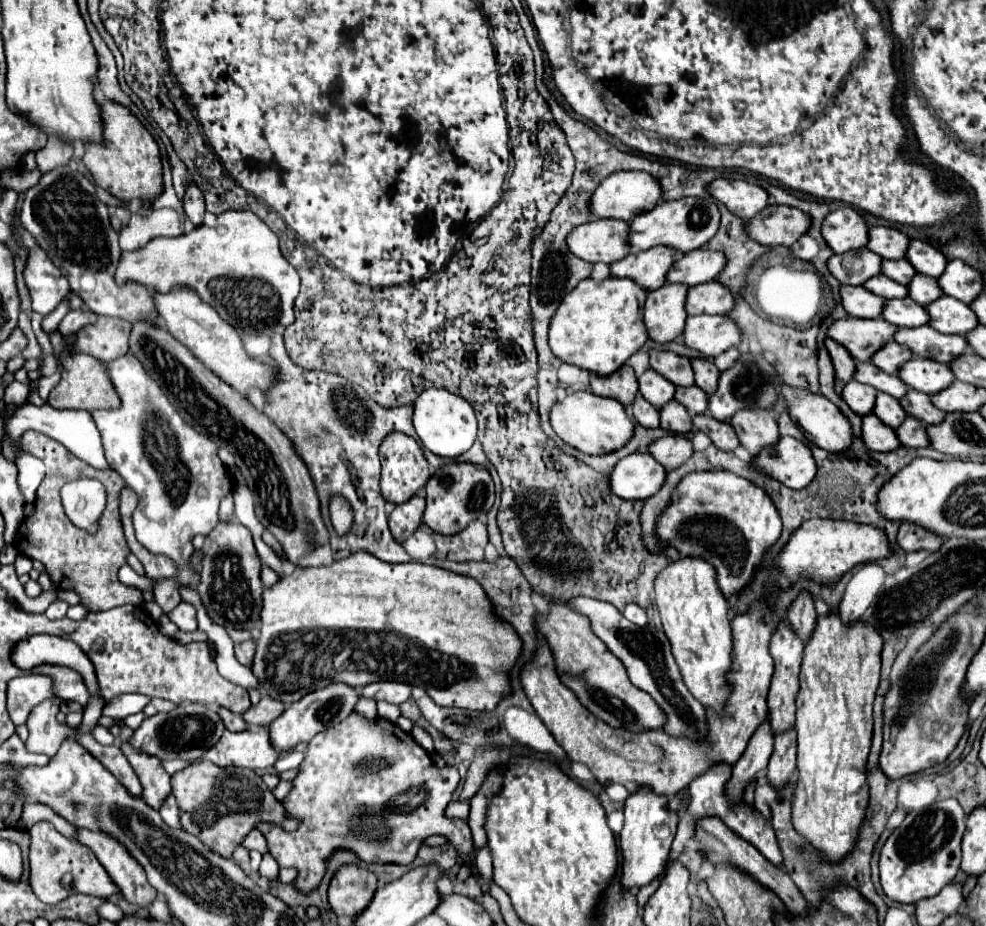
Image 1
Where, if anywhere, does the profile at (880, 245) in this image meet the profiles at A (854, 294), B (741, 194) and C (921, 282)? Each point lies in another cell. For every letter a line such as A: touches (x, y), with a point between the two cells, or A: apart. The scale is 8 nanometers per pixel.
A: apart
B: apart
C: apart

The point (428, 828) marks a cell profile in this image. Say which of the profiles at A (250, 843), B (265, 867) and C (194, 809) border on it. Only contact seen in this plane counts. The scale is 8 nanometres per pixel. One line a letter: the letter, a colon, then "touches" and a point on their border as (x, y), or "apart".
A: touches (263, 836)
B: touches (274, 858)
C: touches (280, 824)

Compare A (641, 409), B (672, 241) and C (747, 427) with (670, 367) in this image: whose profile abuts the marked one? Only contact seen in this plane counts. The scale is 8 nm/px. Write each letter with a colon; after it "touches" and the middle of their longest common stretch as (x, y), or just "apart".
A: apart
B: apart
C: apart

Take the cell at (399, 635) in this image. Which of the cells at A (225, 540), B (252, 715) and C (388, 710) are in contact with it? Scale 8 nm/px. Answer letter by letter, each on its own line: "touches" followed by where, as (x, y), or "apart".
A: touches (261, 607)
B: touches (274, 698)
C: apart

